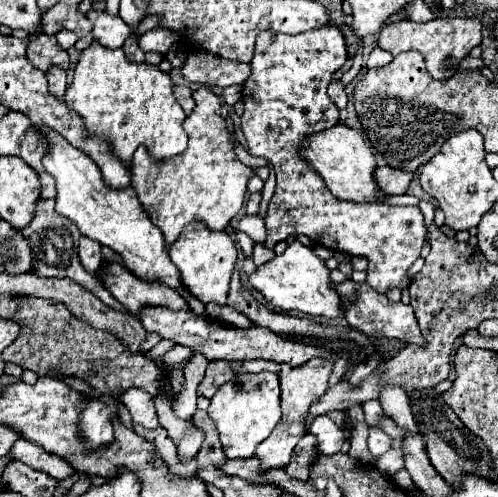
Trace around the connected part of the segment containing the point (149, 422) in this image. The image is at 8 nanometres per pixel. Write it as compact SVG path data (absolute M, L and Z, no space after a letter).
M132 389L128 393L122 393L118 395L118 399L128 407L130 415L132 415L132 421L136 425L142 425L146 429L154 429L160 425L158 421L158 413L154 409L154 397L140 391L140 389Z

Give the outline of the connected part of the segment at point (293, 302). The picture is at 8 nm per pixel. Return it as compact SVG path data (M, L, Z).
M294 241L286 247L282 255L276 255L268 263L256 267L252 275L248 275L250 287L260 291L264 299L282 311L302 311L314 317L340 317L340 301L336 291L330 283L330 271L324 265L322 259L316 257L312 247L302 245L300 241Z

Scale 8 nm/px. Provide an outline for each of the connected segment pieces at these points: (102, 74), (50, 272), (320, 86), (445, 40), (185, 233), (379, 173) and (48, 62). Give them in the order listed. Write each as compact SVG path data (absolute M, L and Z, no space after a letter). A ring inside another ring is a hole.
M96 41L82 51L82 57L74 71L74 81L66 89L64 103L82 117L84 131L88 137L104 137L110 145L110 153L120 159L124 165L132 163L134 151L144 145L152 159L168 161L180 153L184 153L188 137L182 129L182 121L186 119L182 107L176 103L172 95L172 81L168 73L162 73L158 67L144 63L130 63L124 57L122 49L104 49Z
M40 199L40 201L36 201L34 213L36 215L32 217L30 225L26 225L24 229L20 229L22 237L26 237L30 241L30 249L32 249L32 271L36 275L40 275L40 277L68 277L68 279L80 283L82 287L86 287L88 291L92 291L108 307L118 309L118 311L126 311L108 293L108 289L96 279L96 275L90 275L90 273L84 271L84 267L80 267L80 261L78 261L78 239L80 239L80 231L78 231L78 227L70 219L64 219L64 217L56 215L56 211L54 211L54 199Z
M322 25L298 35L260 31L256 37L256 53L250 63L252 75L242 87L242 101L246 105L242 133L248 143L248 153L268 159L276 171L276 191L268 205L268 239L264 245L274 247L290 235L306 235L332 251L366 257L370 263L366 281L376 291L386 293L394 287L408 289L412 283L408 269L420 257L422 241L426 239L420 209L336 199L316 171L308 169L298 155L298 145L306 135L338 123L338 109L328 99L326 89L346 59L344 35L336 25Z
M434 17L432 21L426 23L416 23L410 19L394 21L382 27L378 45L392 55L398 55L402 51L418 51L422 53L426 61L426 69L432 79L448 79L456 73L458 63L468 55L472 47L476 47L482 39L482 23L476 17Z
M190 223L180 233L180 239L168 251L172 263L178 267L182 283L188 291L198 297L204 305L218 303L226 305L230 275L236 263L236 245L226 231L208 231L203 223ZM212 247L212 249L206 249Z
M376 167L374 181L380 187L380 191L384 191L386 195L402 195L406 193L412 181L412 173L394 167Z
M42 33L36 39L30 39L26 53L30 63L40 71L48 71L52 65L68 69L68 53L62 47L58 47L54 35Z

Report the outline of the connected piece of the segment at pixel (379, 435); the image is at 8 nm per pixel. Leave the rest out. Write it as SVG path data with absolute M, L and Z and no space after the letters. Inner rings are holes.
M368 427L368 449L374 457L380 457L382 453L386 453L390 449L392 439L382 433L378 427Z

